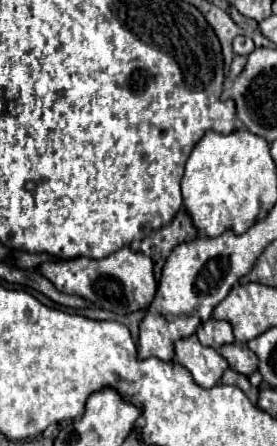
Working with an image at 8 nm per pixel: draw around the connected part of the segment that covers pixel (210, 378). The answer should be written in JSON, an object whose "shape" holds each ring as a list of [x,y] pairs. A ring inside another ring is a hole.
{"shape":[[[196,335],[178,339],[176,361],[192,373],[194,381],[200,387],[206,387],[206,389],[218,385],[222,373],[228,369],[226,359],[222,359],[222,355],[216,349],[204,347]]]}

